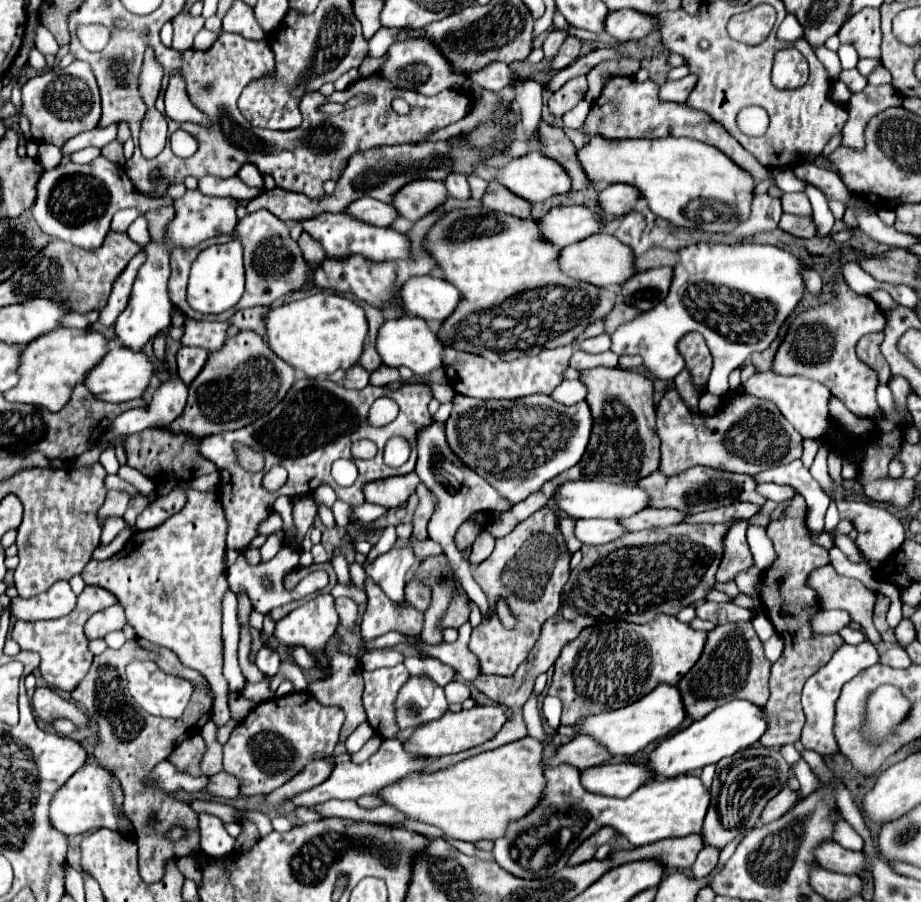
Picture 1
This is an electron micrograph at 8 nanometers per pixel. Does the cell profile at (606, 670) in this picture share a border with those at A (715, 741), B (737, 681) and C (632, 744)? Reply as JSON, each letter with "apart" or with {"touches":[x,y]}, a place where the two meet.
{"A":"apart","B":{"touches":[697,659]},"C":{"touches":[622,706]}}

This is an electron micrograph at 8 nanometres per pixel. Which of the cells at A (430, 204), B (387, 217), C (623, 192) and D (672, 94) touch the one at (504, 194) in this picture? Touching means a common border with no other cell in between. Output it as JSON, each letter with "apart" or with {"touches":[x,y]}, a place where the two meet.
{"A":"apart","B":"apart","C":"apart","D":"apart"}

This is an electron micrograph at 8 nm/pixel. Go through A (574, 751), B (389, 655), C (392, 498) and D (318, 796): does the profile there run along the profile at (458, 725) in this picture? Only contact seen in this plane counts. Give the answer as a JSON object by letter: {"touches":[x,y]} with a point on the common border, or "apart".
{"A":"apart","B":"apart","C":"apart","D":{"touches":[413,754]}}

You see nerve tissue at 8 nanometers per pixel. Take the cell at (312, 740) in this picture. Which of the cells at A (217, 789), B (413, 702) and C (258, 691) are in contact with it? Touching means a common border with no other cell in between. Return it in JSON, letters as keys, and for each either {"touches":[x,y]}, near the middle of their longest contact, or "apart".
{"A":{"touches":[234,777]},"B":"apart","C":{"touches":[266,700]}}

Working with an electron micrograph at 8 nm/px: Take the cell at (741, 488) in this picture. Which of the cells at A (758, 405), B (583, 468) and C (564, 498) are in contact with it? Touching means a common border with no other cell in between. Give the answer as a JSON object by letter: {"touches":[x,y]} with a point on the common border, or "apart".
{"A":{"touches":[705,466]},"B":{"touches":[645,476]},"C":{"touches":[646,491]}}

